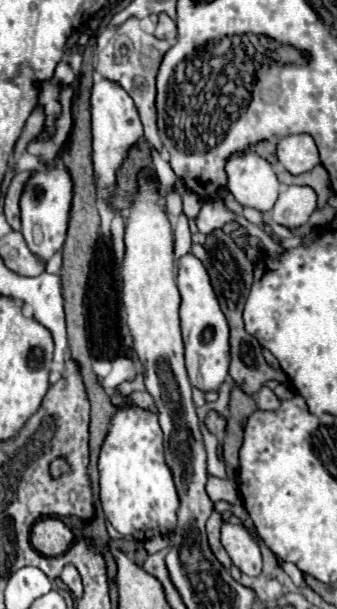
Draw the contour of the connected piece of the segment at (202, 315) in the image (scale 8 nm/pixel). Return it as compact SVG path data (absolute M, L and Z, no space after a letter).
M186 254L178 260L178 290L182 296L180 304L180 322L182 322L182 338L186 348L186 370L190 382L198 390L218 390L228 374L230 364L230 330L224 318L224 312L214 294L210 276L204 264L194 256Z

